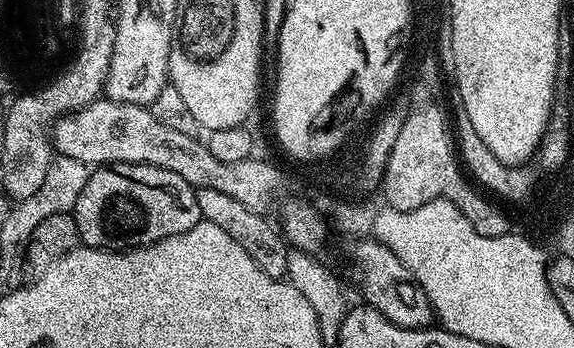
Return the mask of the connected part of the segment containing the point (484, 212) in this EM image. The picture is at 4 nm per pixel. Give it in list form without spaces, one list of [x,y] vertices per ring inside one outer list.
[[[419,107],[416,113],[415,110],[408,112],[397,143],[393,144],[381,186],[381,196],[387,200],[384,202],[397,211],[413,211],[425,203],[445,197],[449,203],[459,206],[469,223],[473,223],[477,235],[505,235],[509,232],[507,217],[494,205],[494,200],[467,201],[467,192],[470,191],[472,182],[465,176],[457,160],[457,149],[453,144],[453,133],[449,128],[448,118],[446,121],[439,109],[427,108],[431,107]]]

